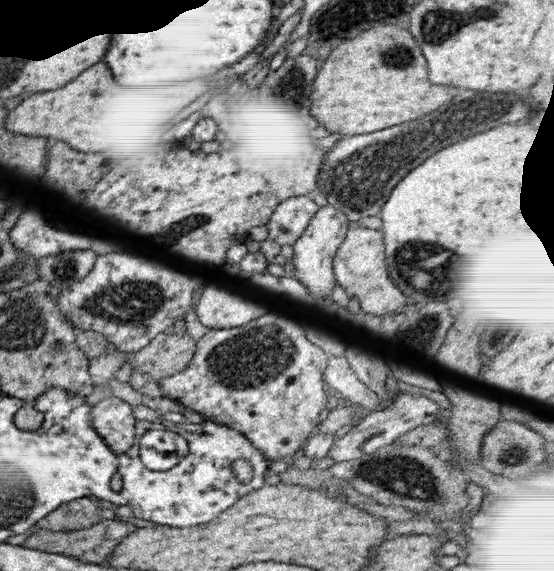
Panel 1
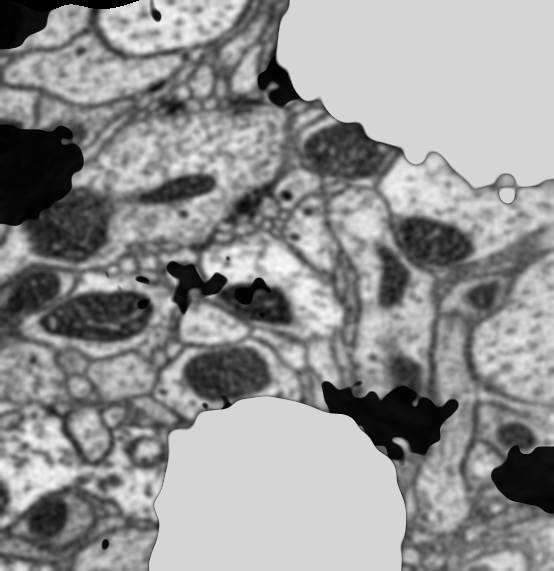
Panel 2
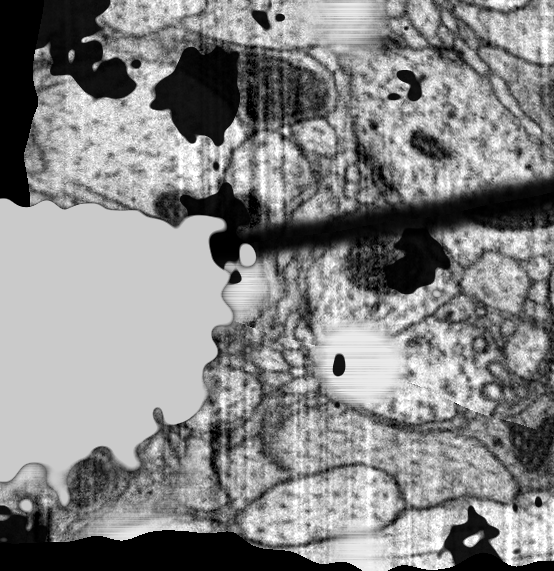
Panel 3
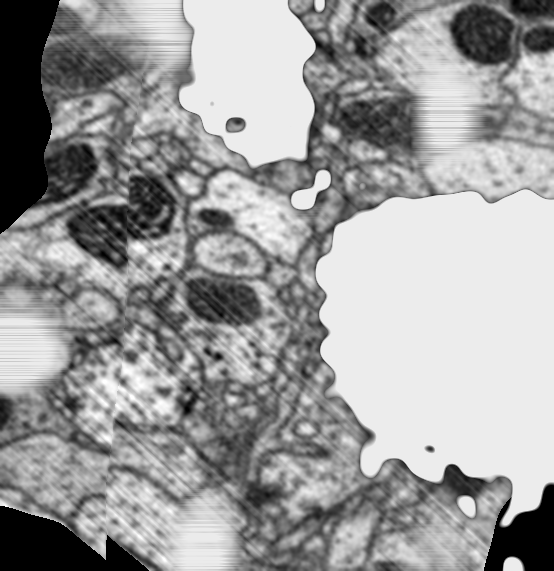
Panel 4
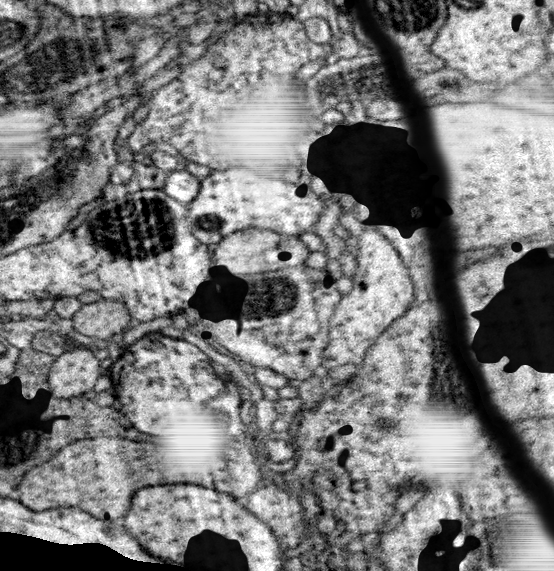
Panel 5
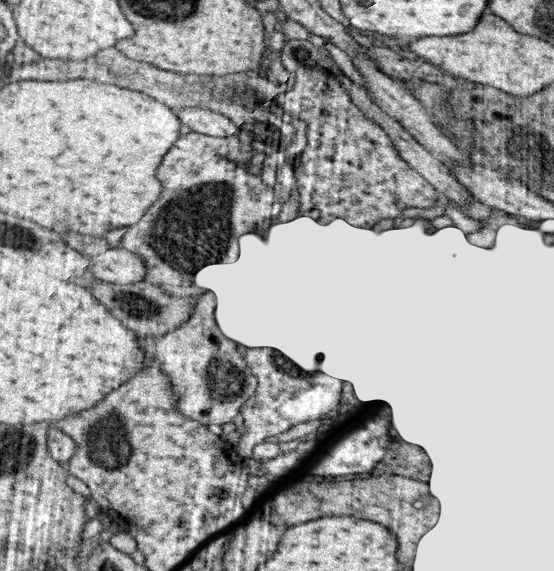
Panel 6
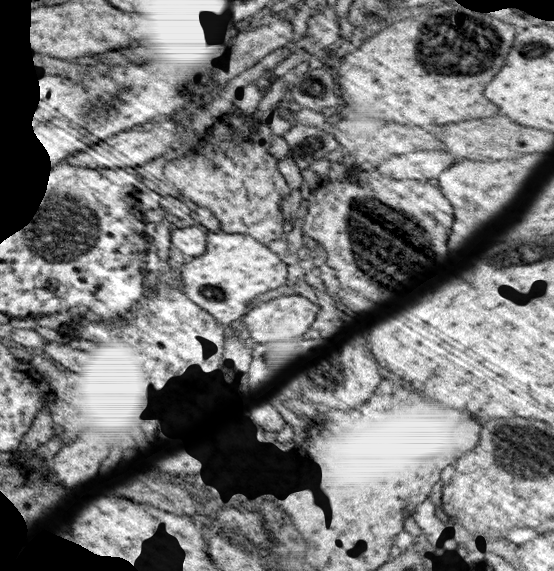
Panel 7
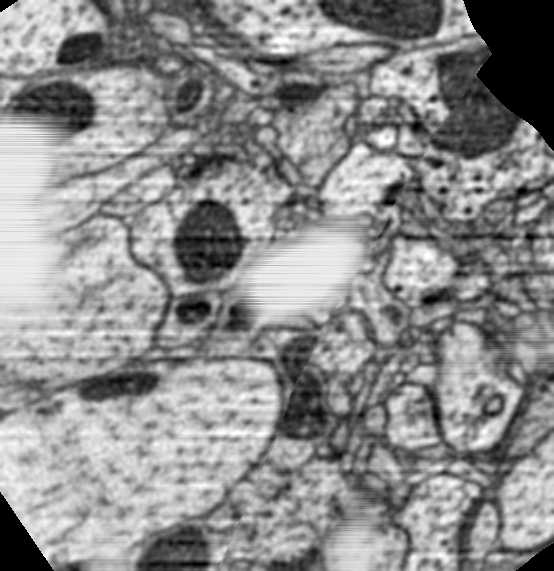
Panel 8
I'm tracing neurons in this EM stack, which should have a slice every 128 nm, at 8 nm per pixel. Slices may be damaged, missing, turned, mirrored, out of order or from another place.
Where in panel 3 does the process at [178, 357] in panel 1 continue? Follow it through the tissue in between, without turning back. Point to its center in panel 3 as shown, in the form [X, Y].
[494, 279]

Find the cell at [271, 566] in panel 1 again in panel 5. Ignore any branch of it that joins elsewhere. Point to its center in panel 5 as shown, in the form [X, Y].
[195, 525]

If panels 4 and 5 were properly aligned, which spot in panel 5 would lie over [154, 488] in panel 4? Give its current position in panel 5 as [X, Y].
[230, 495]

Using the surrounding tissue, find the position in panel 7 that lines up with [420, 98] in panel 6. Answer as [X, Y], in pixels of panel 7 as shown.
[170, 82]

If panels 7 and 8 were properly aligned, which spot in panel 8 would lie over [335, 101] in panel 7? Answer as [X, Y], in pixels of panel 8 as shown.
[179, 109]

